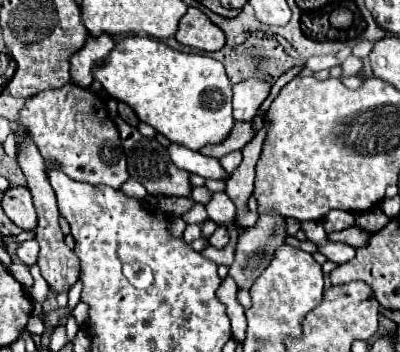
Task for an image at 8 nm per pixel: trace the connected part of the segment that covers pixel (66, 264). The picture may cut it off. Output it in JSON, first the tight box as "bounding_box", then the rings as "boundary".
{"bounding_box":[19,138,79,294],"boundary":[[[27,138],[27,142],[23,142],[21,150],[19,150],[19,166],[27,178],[27,188],[33,194],[33,202],[37,208],[37,216],[39,216],[39,226],[35,232],[35,238],[41,246],[39,252],[39,270],[41,276],[47,280],[49,288],[59,294],[59,292],[67,292],[73,288],[73,284],[79,280],[79,258],[75,256],[75,252],[63,242],[63,232],[59,228],[59,210],[57,210],[57,202],[55,202],[55,192],[49,184],[49,178],[45,176],[45,168],[43,168],[43,158],[37,150],[37,146],[33,146],[33,142]]]}

